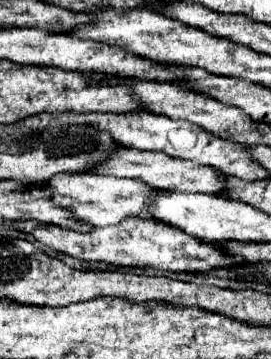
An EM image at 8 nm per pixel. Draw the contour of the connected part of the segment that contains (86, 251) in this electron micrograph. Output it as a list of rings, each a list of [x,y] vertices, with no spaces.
[[[131,217],[123,219],[119,225],[111,227],[95,227],[91,233],[81,233],[81,231],[71,231],[67,227],[55,227],[55,225],[45,225],[39,223],[31,235],[47,245],[53,247],[55,251],[67,253],[77,259],[87,259],[87,261],[103,261],[111,265],[123,265],[123,267],[153,267],[153,269],[163,269],[163,271],[191,271],[191,273],[205,273],[209,269],[217,267],[231,267],[235,263],[233,257],[227,257],[219,247],[203,243],[167,223],[161,223],[157,219],[141,219],[141,217]]]

